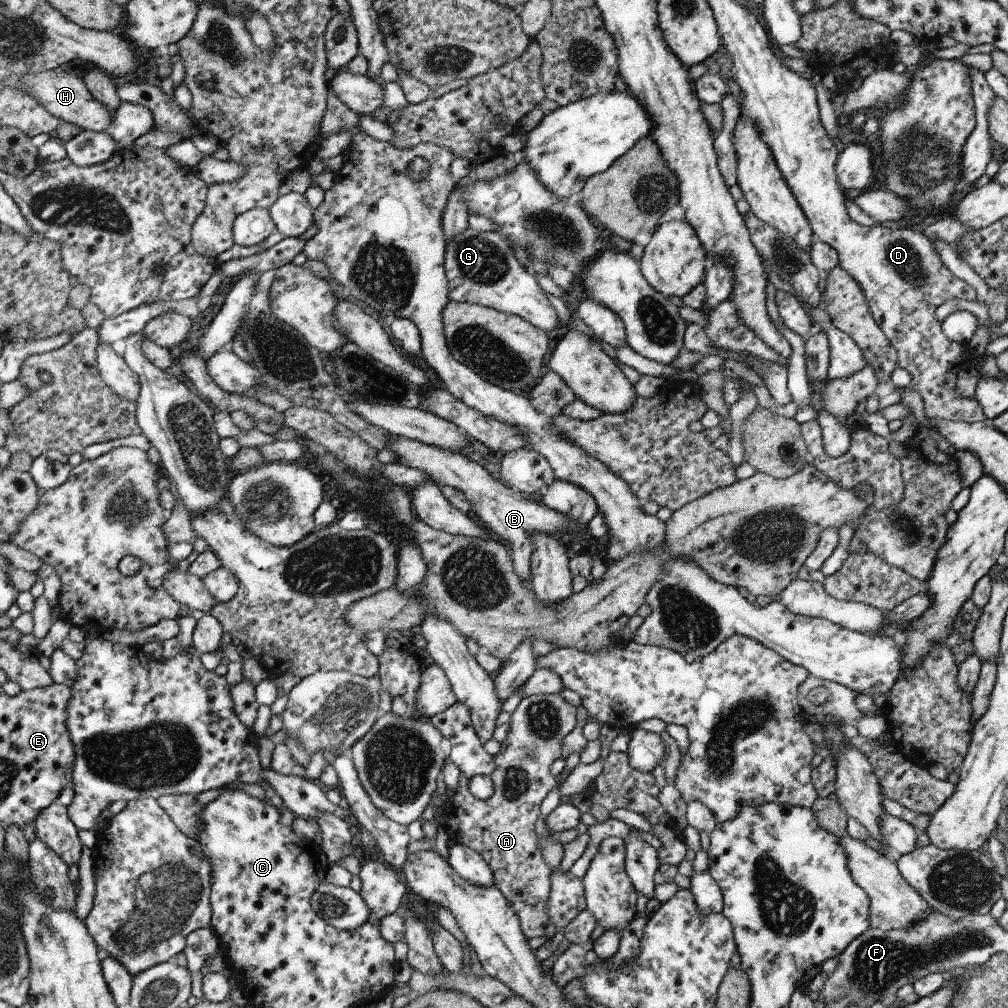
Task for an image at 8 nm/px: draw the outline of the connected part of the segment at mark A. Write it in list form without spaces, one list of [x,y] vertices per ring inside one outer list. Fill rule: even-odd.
[[[559,693],[553,695],[532,695],[524,697],[511,714],[507,739],[501,744],[501,750],[494,755],[495,770],[490,778],[495,791],[489,799],[474,798],[468,790],[468,777],[464,774],[459,778],[452,806],[446,806],[445,820],[442,823],[449,836],[449,842],[458,842],[469,846],[490,866],[496,885],[504,896],[512,903],[518,913],[523,933],[528,939],[536,936],[553,937],[556,926],[546,912],[548,895],[551,891],[551,872],[553,871],[544,860],[538,844],[535,824],[541,816],[541,804],[546,795],[557,785],[557,777],[551,773],[551,766],[558,760],[563,751],[563,740],[576,728],[576,708],[568,704]]]

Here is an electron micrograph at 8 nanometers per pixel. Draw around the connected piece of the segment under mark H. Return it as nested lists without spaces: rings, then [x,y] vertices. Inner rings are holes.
[[[64,68],[38,74],[21,75],[14,86],[23,93],[29,93],[33,99],[37,100],[39,105],[43,105],[48,112],[52,113],[52,116],[67,123],[78,124],[84,131],[108,131],[111,125],[112,114],[91,95],[91,91],[87,88],[84,80],[64,71]]]

